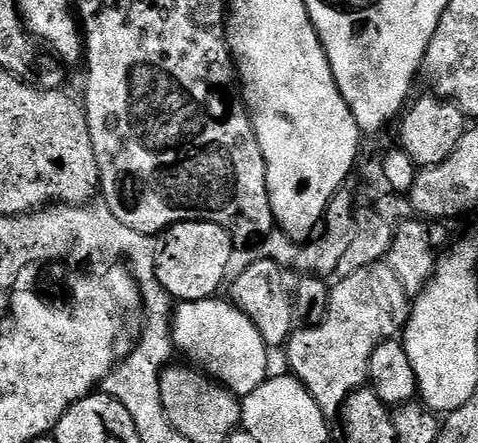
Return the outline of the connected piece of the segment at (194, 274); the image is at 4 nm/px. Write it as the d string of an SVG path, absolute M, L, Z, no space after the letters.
M182 221L172 225L161 237L161 248L158 250L158 265L156 275L160 277L161 285L176 302L205 300L214 298L218 289L228 280L229 259L233 254L233 238L225 227L208 221Z

